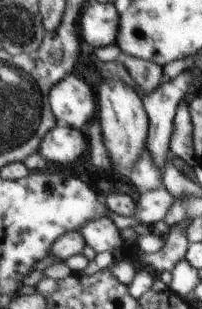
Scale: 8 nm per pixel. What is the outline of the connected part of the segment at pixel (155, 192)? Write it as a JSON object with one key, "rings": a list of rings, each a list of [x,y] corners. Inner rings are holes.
{"rings":[[[159,187],[140,194],[135,202],[135,215],[142,229],[152,229],[156,221],[163,220],[172,207],[175,197],[164,187]]]}

